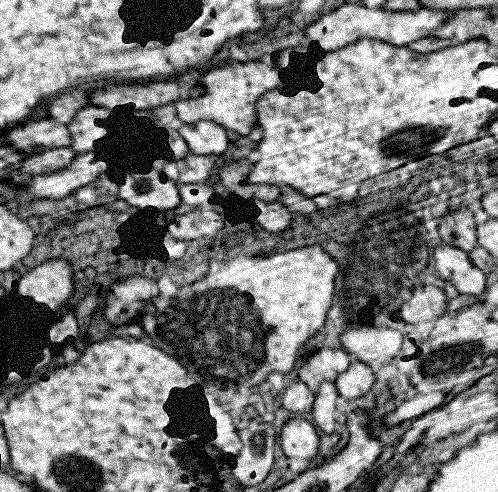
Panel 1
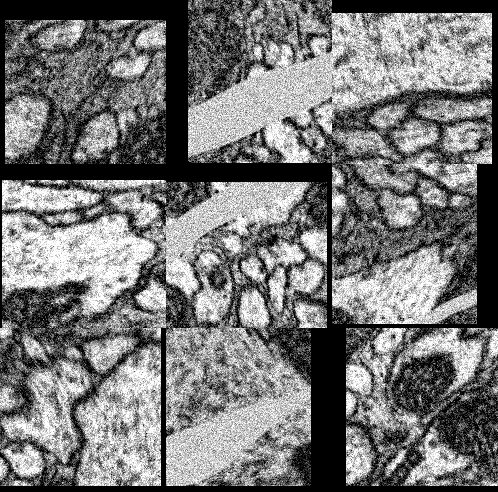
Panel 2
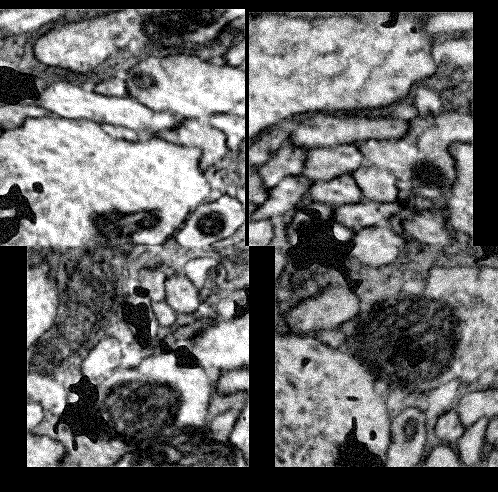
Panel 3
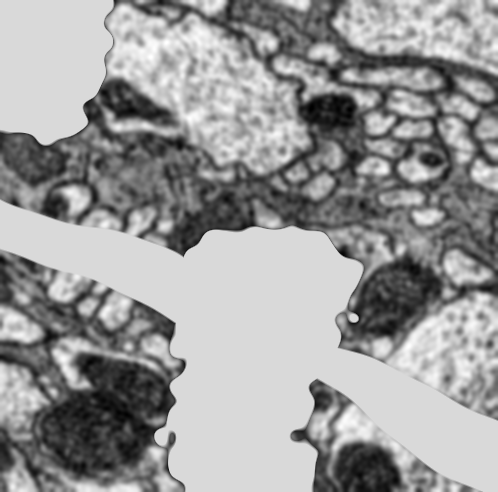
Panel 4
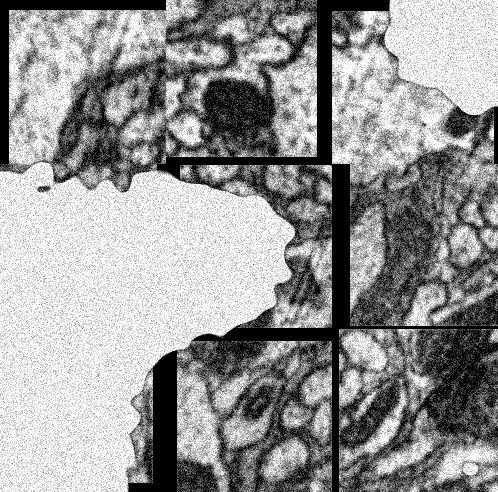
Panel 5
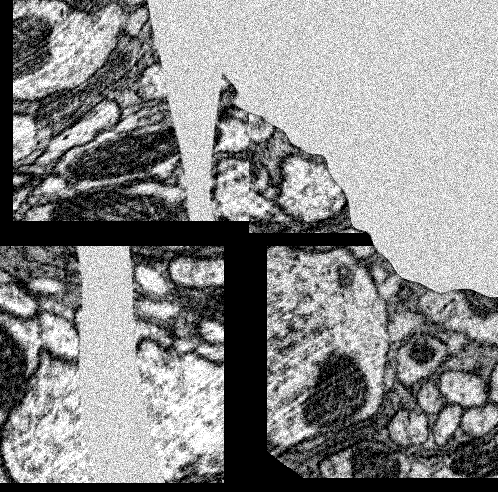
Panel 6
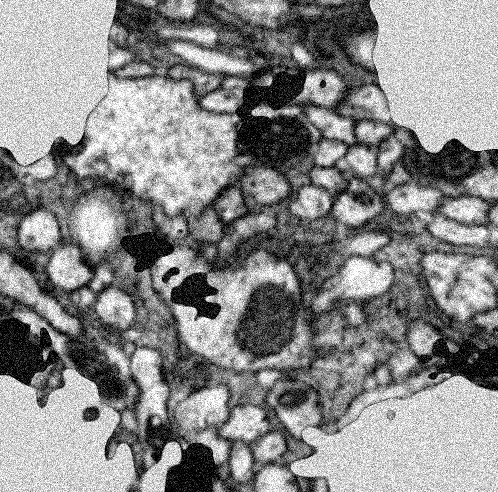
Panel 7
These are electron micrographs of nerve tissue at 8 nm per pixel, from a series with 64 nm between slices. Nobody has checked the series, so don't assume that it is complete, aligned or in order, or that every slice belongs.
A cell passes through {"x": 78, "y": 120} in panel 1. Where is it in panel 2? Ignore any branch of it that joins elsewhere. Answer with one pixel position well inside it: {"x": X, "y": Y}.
{"x": 418, "y": 134}

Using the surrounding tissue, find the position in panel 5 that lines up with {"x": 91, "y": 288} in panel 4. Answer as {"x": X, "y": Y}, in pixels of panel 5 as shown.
{"x": 484, "y": 222}

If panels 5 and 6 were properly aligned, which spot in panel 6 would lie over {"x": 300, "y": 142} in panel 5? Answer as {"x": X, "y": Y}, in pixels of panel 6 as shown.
{"x": 15, "y": 440}

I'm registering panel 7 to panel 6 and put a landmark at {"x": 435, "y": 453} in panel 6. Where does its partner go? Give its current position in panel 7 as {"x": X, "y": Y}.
{"x": 239, "y": 491}

